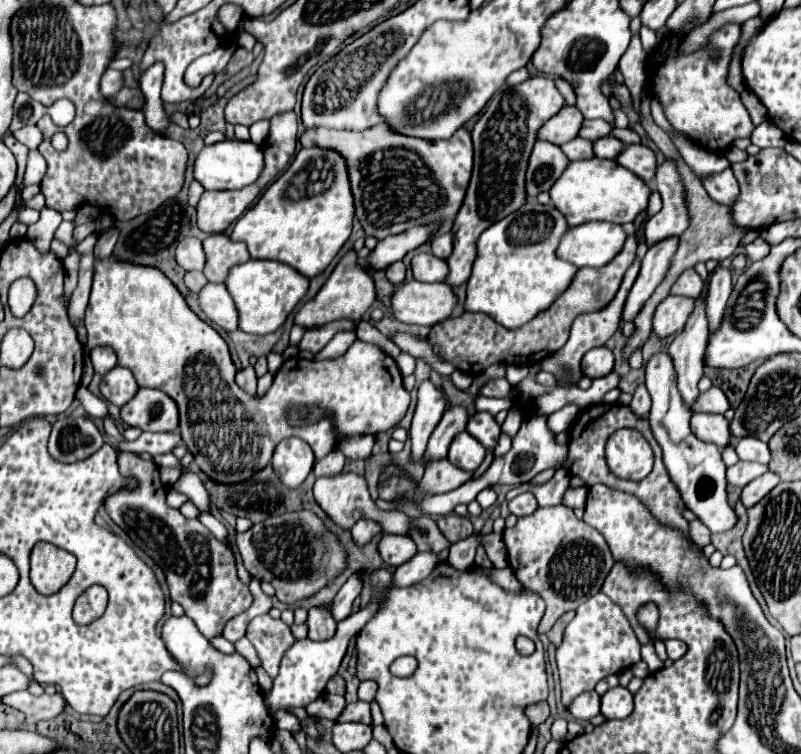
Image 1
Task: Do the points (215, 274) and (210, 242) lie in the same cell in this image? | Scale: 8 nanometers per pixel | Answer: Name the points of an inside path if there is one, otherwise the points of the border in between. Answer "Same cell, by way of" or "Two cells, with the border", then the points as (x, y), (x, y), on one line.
Same cell, by way of (213, 258)

